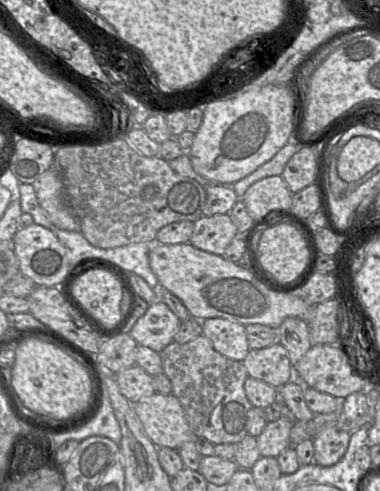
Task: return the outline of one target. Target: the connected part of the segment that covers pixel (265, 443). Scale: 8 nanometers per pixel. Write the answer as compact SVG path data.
M282 416L276 421L266 424L262 433L256 438L261 456L277 457L282 451L292 446L290 430L295 419Z

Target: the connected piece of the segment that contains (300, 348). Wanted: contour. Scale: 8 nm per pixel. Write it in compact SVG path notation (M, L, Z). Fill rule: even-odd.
M286 318L278 328L278 343L288 352L293 366L312 347L307 322L299 318Z

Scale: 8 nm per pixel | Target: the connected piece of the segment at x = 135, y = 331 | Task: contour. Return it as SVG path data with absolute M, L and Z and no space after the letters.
M158 299L149 305L146 313L137 320L129 334L138 345L161 352L174 341L180 322L170 308Z

